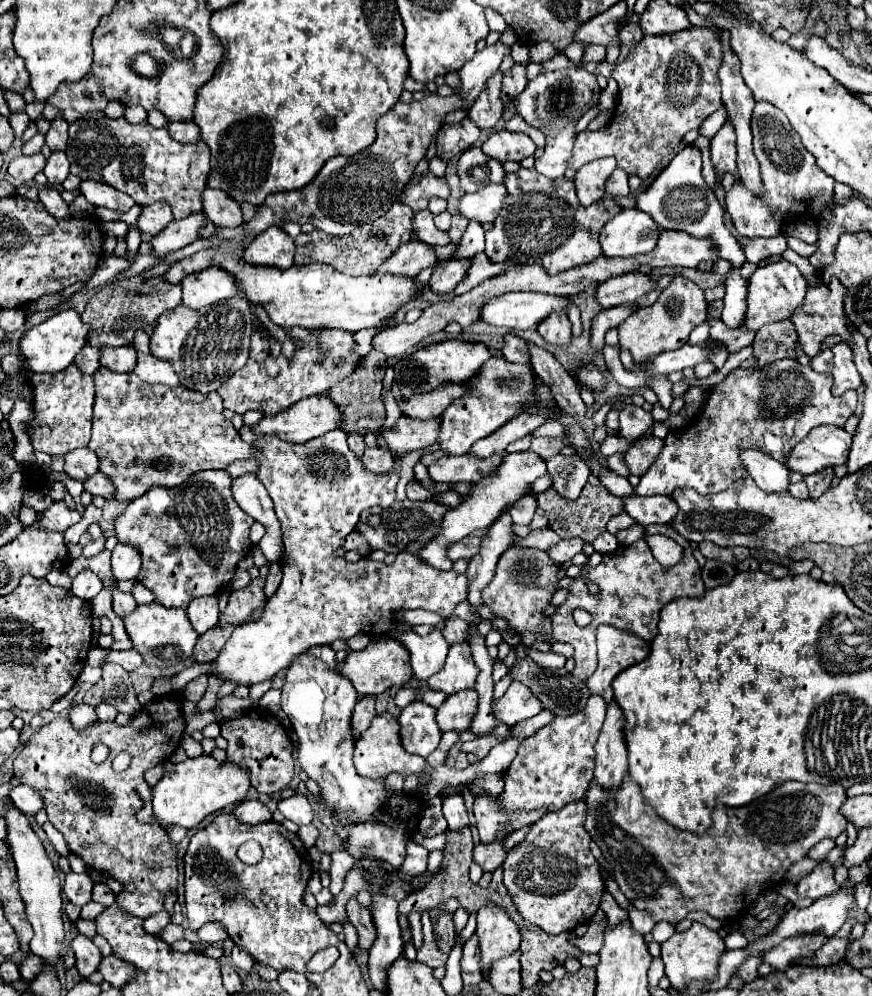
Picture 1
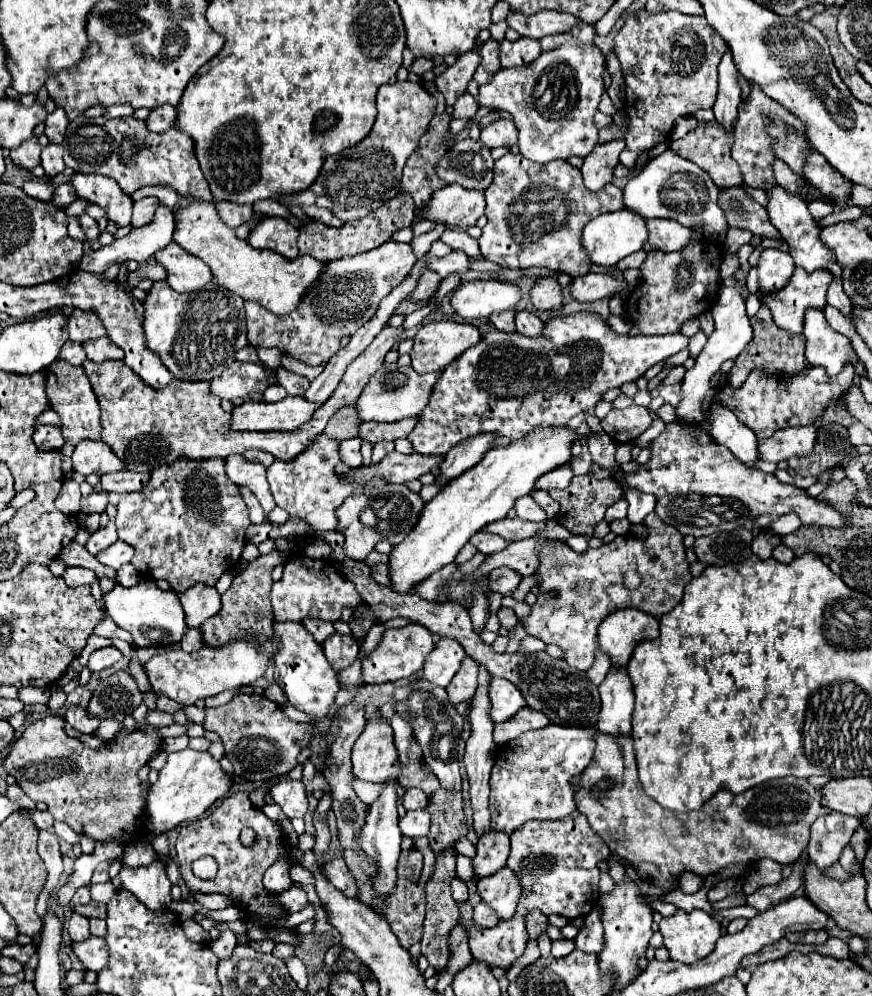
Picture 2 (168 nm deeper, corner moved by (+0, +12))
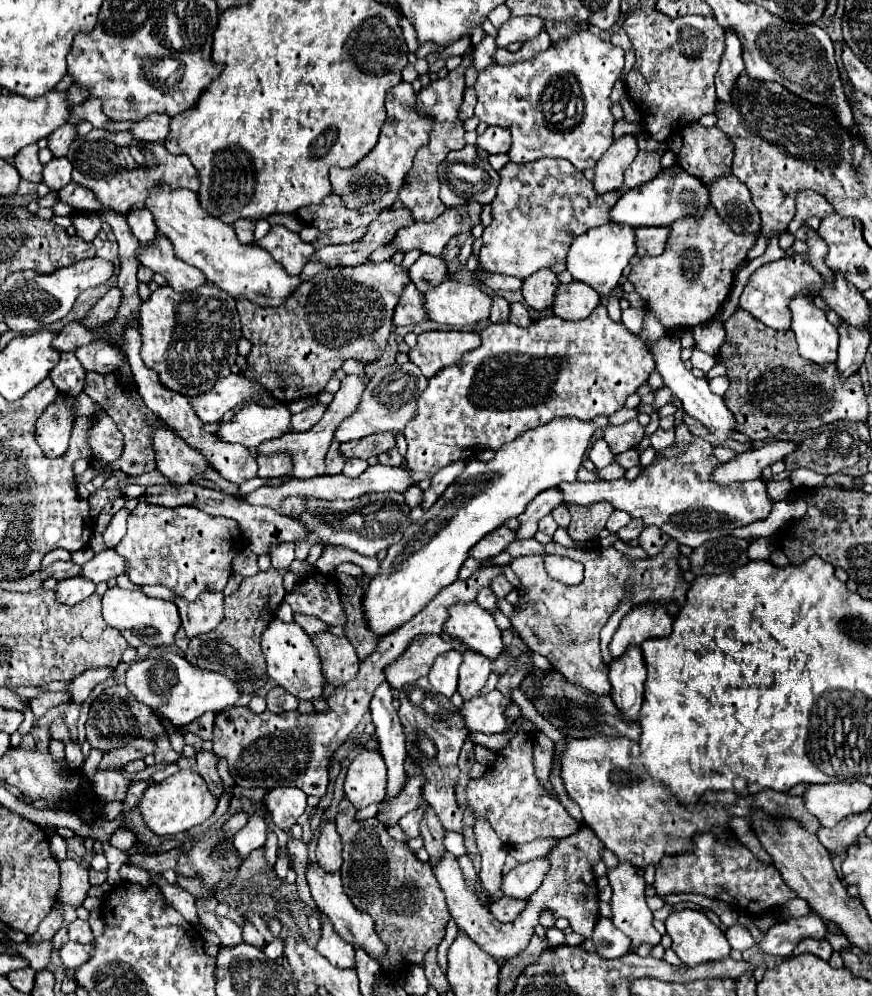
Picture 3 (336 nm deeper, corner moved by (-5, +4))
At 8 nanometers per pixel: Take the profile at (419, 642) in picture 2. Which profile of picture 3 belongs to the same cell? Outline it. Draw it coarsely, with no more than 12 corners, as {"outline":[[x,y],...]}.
{"outline":[[442,635],[416,637],[384,669],[394,689],[428,675],[452,643]]}

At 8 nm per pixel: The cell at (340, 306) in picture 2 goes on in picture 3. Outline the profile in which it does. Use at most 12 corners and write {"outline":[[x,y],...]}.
{"outline":[[324,269],[284,305],[240,297],[246,357],[280,403],[390,337],[408,271]]}

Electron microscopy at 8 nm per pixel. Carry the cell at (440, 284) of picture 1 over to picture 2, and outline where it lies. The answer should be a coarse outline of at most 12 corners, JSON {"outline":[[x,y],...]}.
{"outline":[[425,271],[409,301],[427,301],[441,283],[439,275]]}

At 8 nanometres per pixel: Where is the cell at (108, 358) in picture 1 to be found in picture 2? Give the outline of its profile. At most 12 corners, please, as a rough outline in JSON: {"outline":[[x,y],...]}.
{"outline":[[107,337],[83,343],[87,359],[103,363],[123,359],[123,349],[115,347]]}

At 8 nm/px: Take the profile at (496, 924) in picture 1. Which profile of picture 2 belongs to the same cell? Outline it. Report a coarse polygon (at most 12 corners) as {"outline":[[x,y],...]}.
{"outline":[[509,867],[479,881],[499,919],[515,915],[521,883]]}

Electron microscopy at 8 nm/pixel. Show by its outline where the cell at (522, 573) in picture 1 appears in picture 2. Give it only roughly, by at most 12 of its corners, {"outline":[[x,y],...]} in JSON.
{"outline":[[507,567],[491,571],[489,589],[509,597],[521,577]]}

